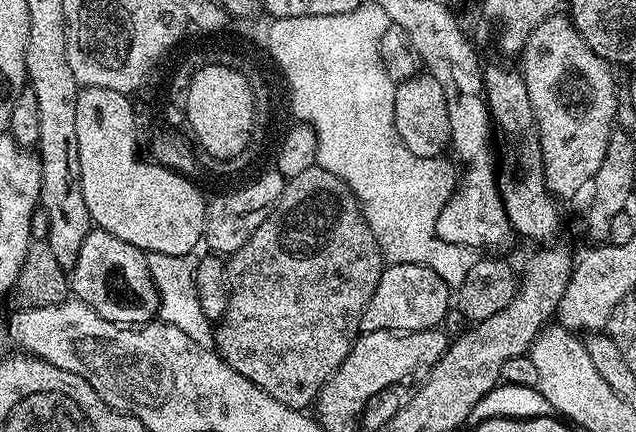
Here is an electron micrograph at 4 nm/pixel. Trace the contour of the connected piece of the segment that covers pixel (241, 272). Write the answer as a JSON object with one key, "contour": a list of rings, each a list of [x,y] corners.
{"contour":[[[313,167],[309,171],[301,171],[301,175],[290,178],[284,184],[283,194],[280,195],[267,218],[253,231],[253,235],[233,254],[230,254],[227,266],[227,283],[229,292],[227,295],[227,310],[224,311],[221,320],[213,329],[213,345],[222,361],[233,371],[245,375],[261,391],[273,395],[277,403],[285,403],[285,407],[306,410],[307,405],[316,404],[319,393],[323,389],[323,384],[331,378],[341,367],[341,363],[346,359],[349,351],[355,346],[355,338],[360,336],[361,315],[367,308],[367,300],[373,295],[377,287],[377,279],[381,279],[385,268],[385,258],[383,252],[379,250],[377,239],[373,231],[369,231],[369,223],[363,218],[363,211],[359,200],[355,197],[354,191],[343,182],[337,175],[333,175],[324,169]]]}

